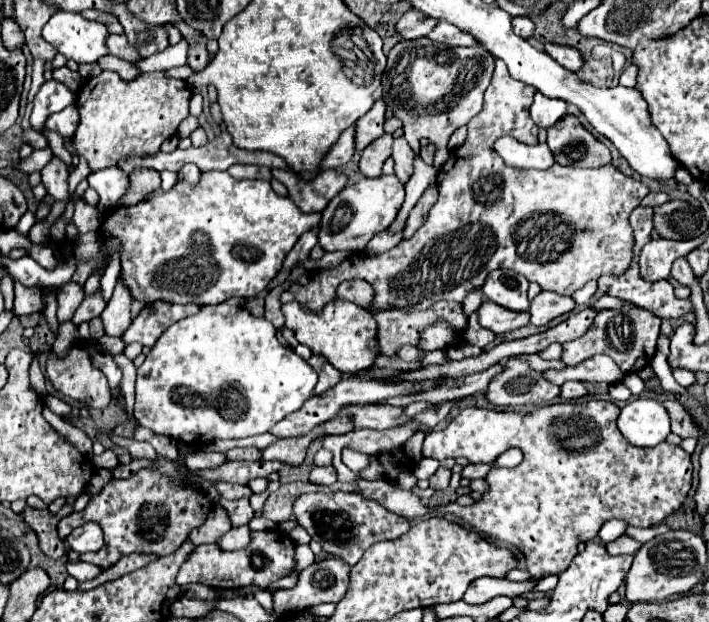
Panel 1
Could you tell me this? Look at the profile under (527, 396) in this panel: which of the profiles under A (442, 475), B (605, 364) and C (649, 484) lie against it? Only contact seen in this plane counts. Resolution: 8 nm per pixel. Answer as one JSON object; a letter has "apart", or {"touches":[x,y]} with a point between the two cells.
{"A":"apart","B":{"touches":[549,380]},"C":{"touches":[541,405]}}

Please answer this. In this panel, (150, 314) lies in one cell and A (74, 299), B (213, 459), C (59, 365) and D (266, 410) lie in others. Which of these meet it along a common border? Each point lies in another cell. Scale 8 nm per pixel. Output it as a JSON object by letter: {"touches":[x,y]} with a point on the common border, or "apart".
{"A":"apart","B":"apart","C":"apart","D":{"touches":[174,323]}}

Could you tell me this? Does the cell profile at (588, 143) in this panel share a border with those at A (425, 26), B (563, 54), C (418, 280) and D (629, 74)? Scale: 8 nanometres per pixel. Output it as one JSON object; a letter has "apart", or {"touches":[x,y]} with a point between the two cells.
{"A":"apart","B":"apart","C":{"touches":[582,167]},"D":"apart"}

